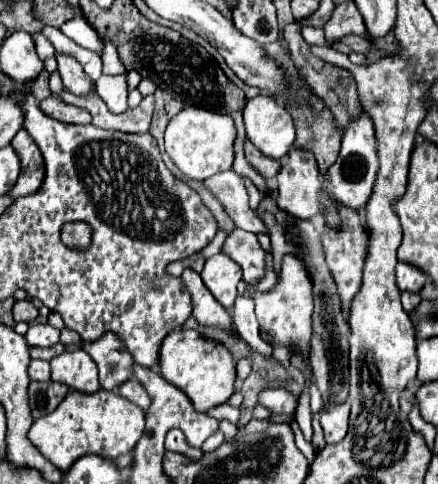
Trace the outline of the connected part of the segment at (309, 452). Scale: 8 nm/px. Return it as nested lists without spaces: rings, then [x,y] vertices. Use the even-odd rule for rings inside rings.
[[[293,420],[290,422],[290,426],[294,432],[295,435],[295,444],[297,448],[303,453],[303,455],[307,458],[309,465],[311,465],[311,462],[315,459],[315,449],[312,446],[311,443],[308,443],[304,436],[302,431],[299,428],[299,425],[296,420]]]

